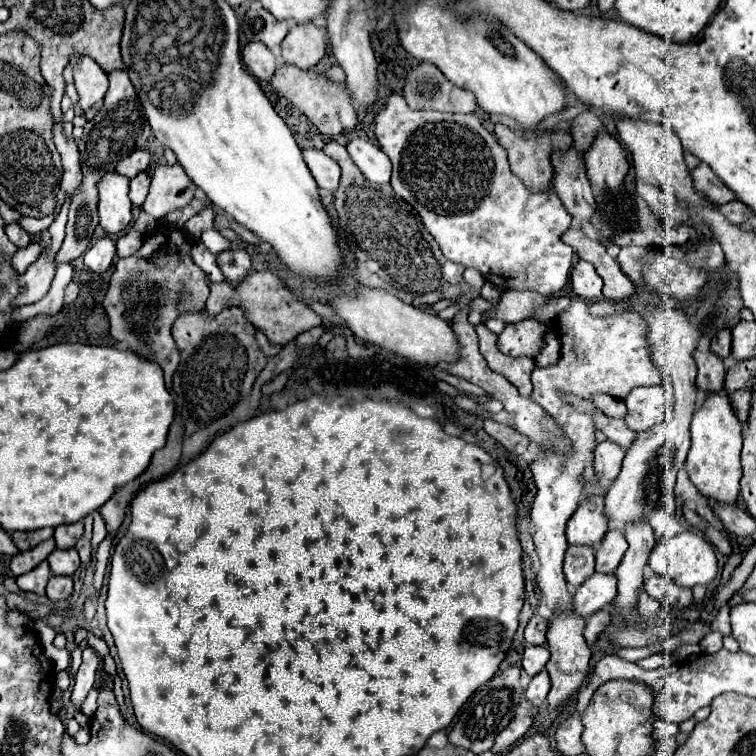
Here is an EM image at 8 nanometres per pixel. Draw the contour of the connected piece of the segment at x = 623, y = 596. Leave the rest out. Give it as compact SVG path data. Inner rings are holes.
M638 519L638 523L628 523L626 541L628 541L628 551L626 551L624 559L620 561L618 569L614 571L618 577L616 605L622 609L630 609L636 603L638 589L644 583L642 569L648 563L648 555L650 555L652 547L656 545L654 531L652 531L648 519Z

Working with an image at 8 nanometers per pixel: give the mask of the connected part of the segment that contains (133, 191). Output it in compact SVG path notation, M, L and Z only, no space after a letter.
M140 173L130 181L130 201L140 207L148 195L148 187L150 187L150 177L148 173Z

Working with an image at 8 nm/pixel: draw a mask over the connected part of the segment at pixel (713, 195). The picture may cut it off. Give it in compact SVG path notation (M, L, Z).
M700 163L690 171L690 177L692 177L692 185L696 187L696 193L704 195L708 201L722 205L734 199L734 193L728 191L728 187L716 177L716 173L708 165Z

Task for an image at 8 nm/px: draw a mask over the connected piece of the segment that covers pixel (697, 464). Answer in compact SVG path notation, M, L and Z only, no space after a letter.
M726 391L708 393L702 407L694 413L694 419L692 419L692 425L690 425L692 445L686 459L688 477L704 497L712 497L722 503L736 503L736 497L740 493L740 485L736 485L736 479L740 481L742 477L740 431L742 431L742 423L736 419L732 411L732 403L728 403Z

